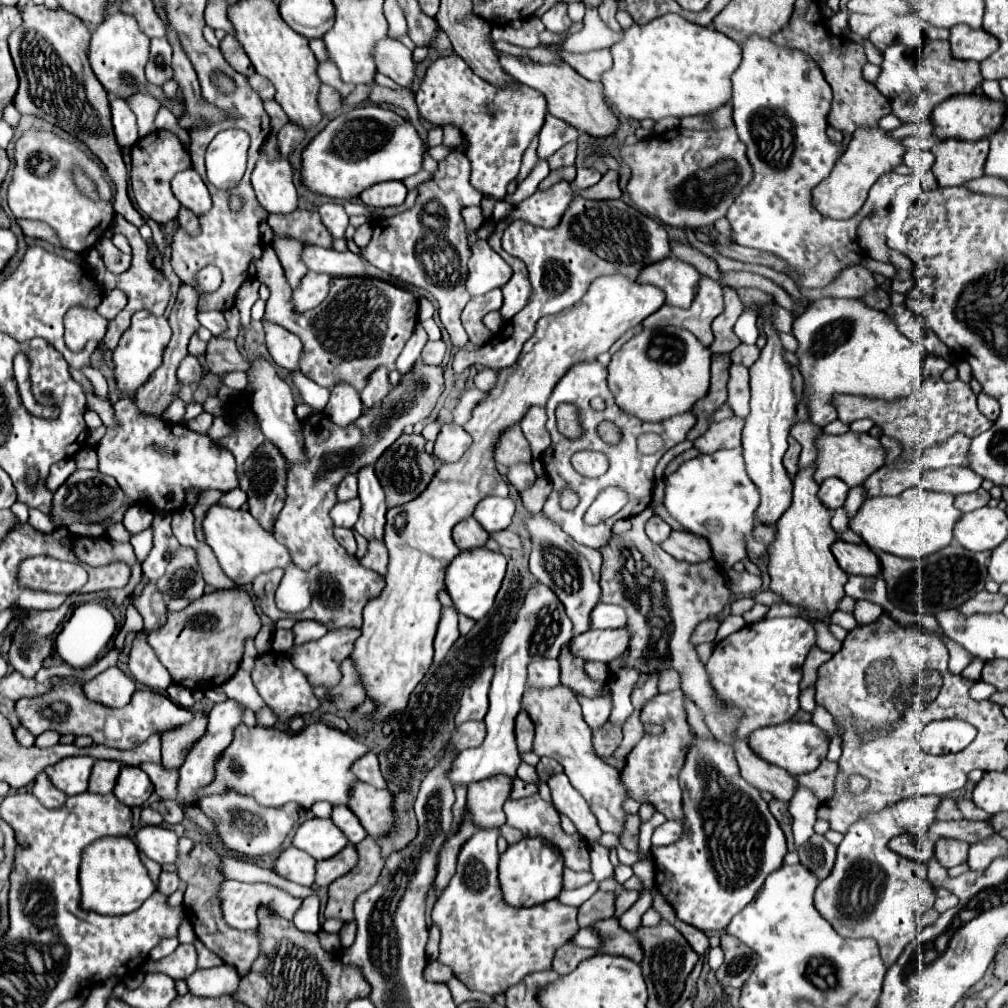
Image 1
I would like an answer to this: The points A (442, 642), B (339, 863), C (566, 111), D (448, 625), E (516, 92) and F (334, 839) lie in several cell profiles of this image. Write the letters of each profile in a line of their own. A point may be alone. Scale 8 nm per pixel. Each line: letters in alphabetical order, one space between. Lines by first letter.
A D
B
C
E
F

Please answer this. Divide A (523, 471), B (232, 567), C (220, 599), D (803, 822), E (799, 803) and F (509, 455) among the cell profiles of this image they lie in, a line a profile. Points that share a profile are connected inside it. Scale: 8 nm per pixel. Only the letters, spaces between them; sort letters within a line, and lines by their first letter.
A
B
C
D E
F

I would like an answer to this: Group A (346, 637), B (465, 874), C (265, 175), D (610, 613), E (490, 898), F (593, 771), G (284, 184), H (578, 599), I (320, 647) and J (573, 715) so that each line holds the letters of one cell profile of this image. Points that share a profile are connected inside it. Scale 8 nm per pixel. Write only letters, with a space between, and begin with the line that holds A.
A I
B E
C G
D
F J
H

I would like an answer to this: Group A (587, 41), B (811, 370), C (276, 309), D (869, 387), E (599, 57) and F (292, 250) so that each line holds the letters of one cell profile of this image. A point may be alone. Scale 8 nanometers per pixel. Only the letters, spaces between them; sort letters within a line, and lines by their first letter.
A
B D
C
E
F

